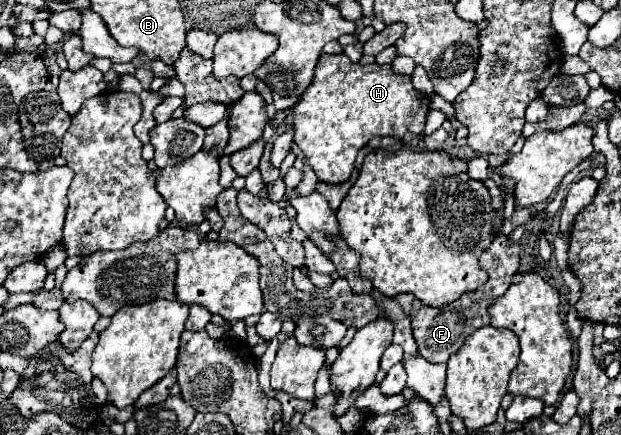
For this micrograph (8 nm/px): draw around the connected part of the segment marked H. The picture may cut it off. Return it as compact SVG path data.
M322 54L316 66L316 74L312 84L302 94L300 102L292 108L292 128L294 128L294 142L304 152L304 158L308 166L316 172L320 182L326 184L342 184L350 178L356 154L362 146L368 144L374 136L392 136L402 138L406 132L422 134L426 114L430 110L430 98L422 92L418 92L412 86L412 80L408 76L400 76L392 70L390 64L354 64L344 54Z

